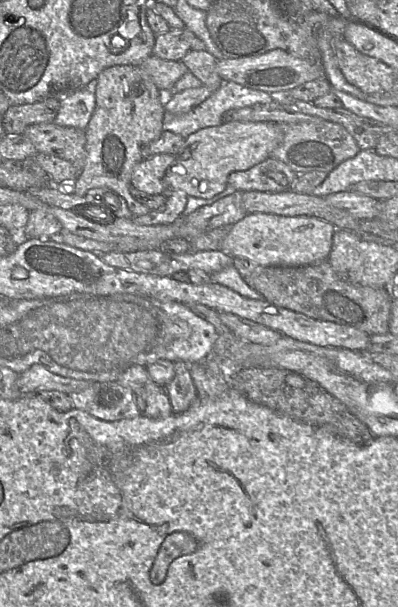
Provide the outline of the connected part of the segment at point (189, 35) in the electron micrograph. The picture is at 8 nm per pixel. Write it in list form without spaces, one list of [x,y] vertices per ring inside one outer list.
[[[171,28],[168,32],[156,35],[153,55],[169,61],[181,61],[190,51],[196,35],[184,28]]]

